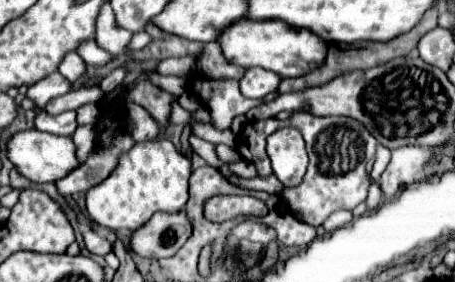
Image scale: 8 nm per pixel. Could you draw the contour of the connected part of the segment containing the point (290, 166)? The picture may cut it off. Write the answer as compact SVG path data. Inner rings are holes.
M280 128L268 136L267 145L276 178L284 186L298 186L308 166L302 134L296 128Z

